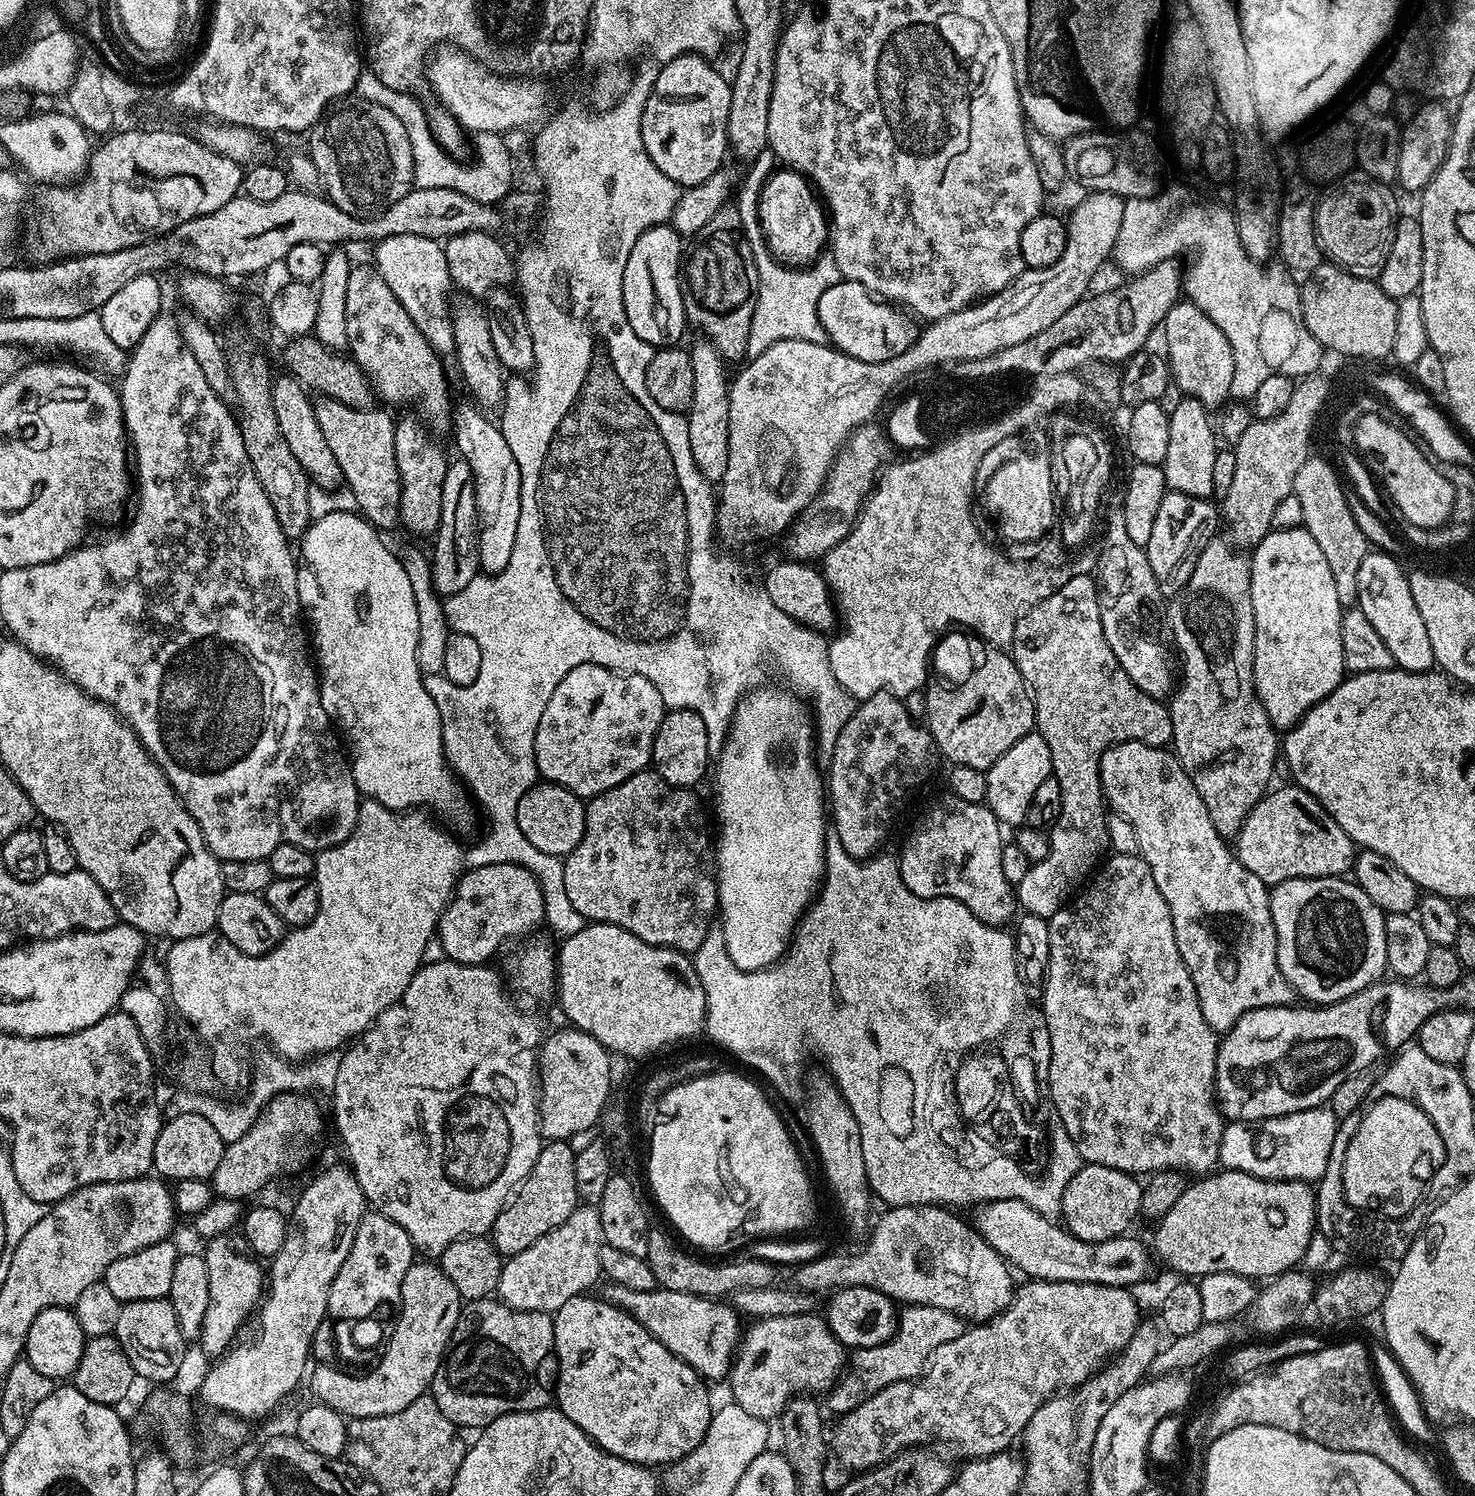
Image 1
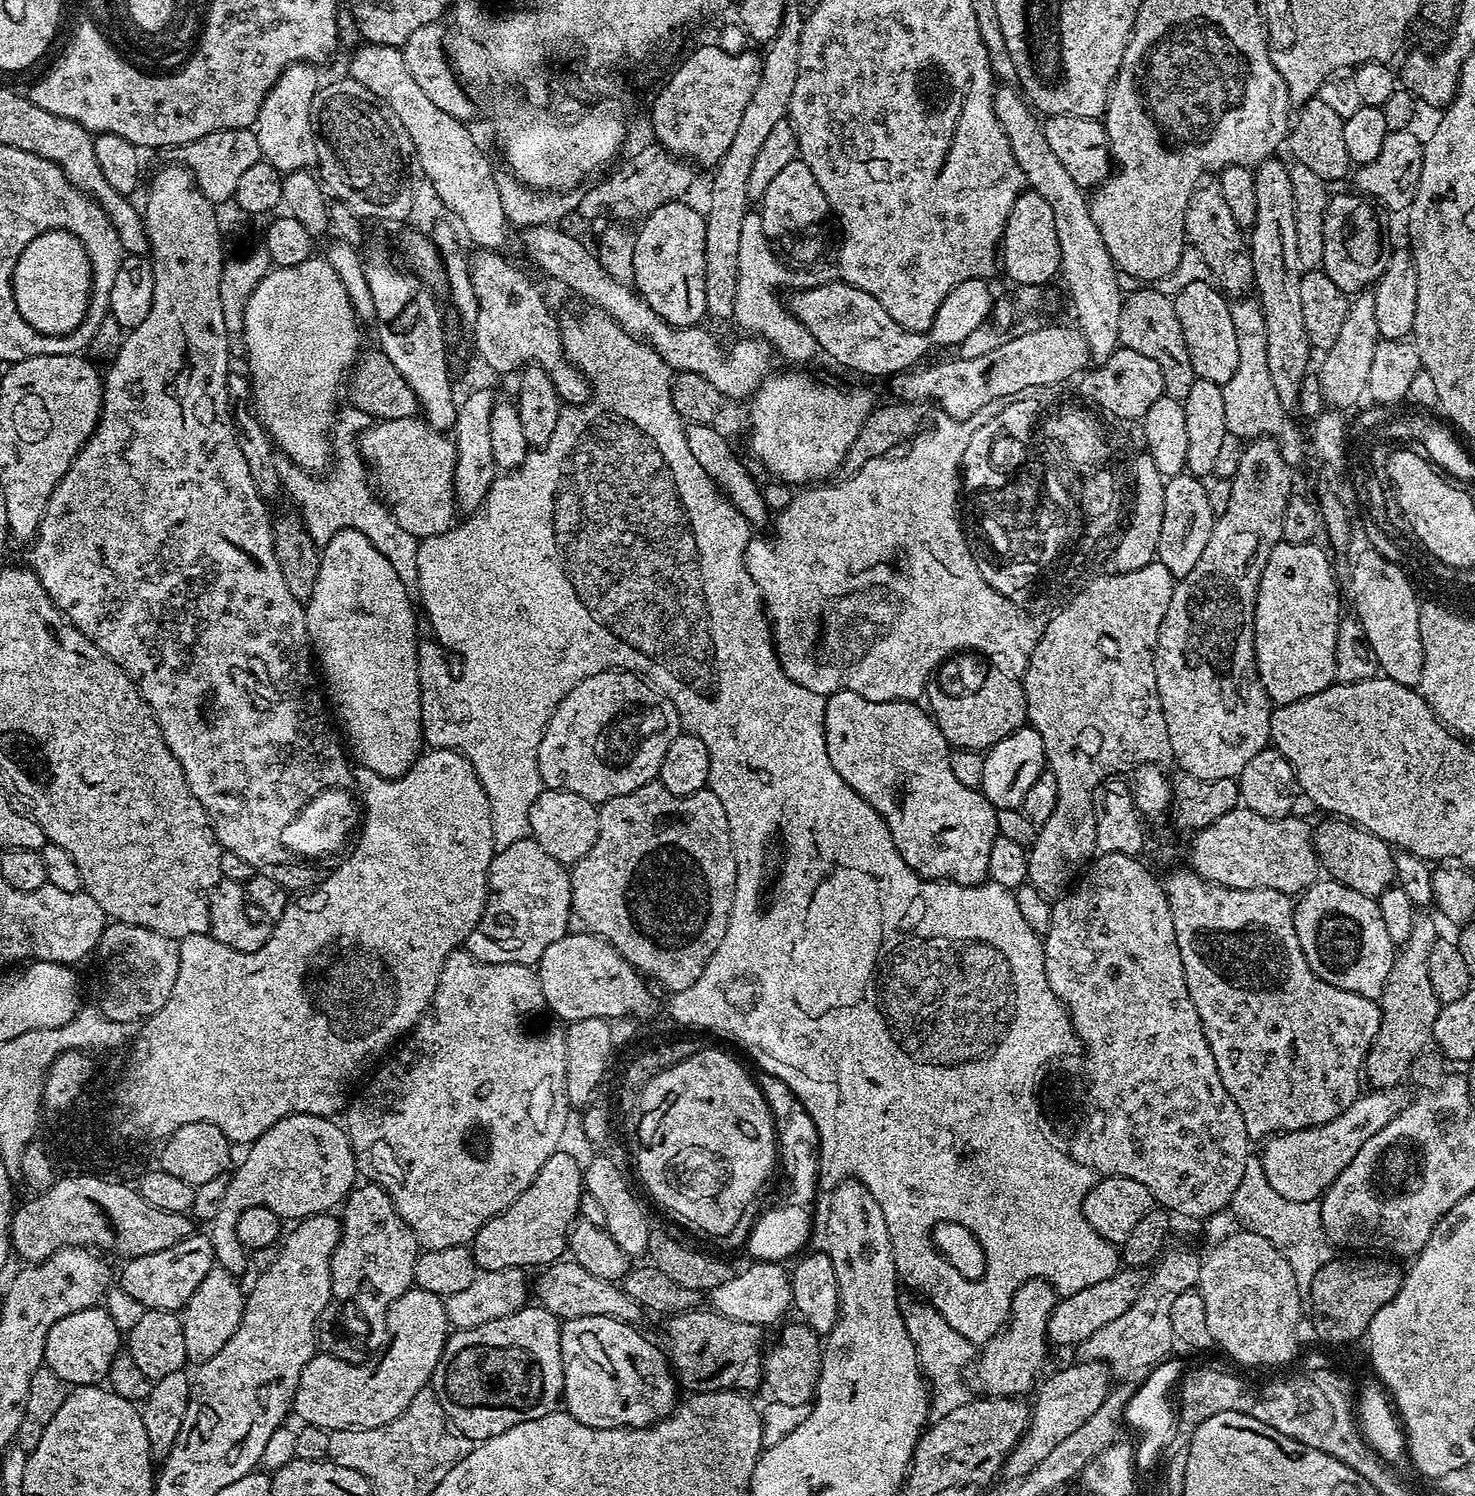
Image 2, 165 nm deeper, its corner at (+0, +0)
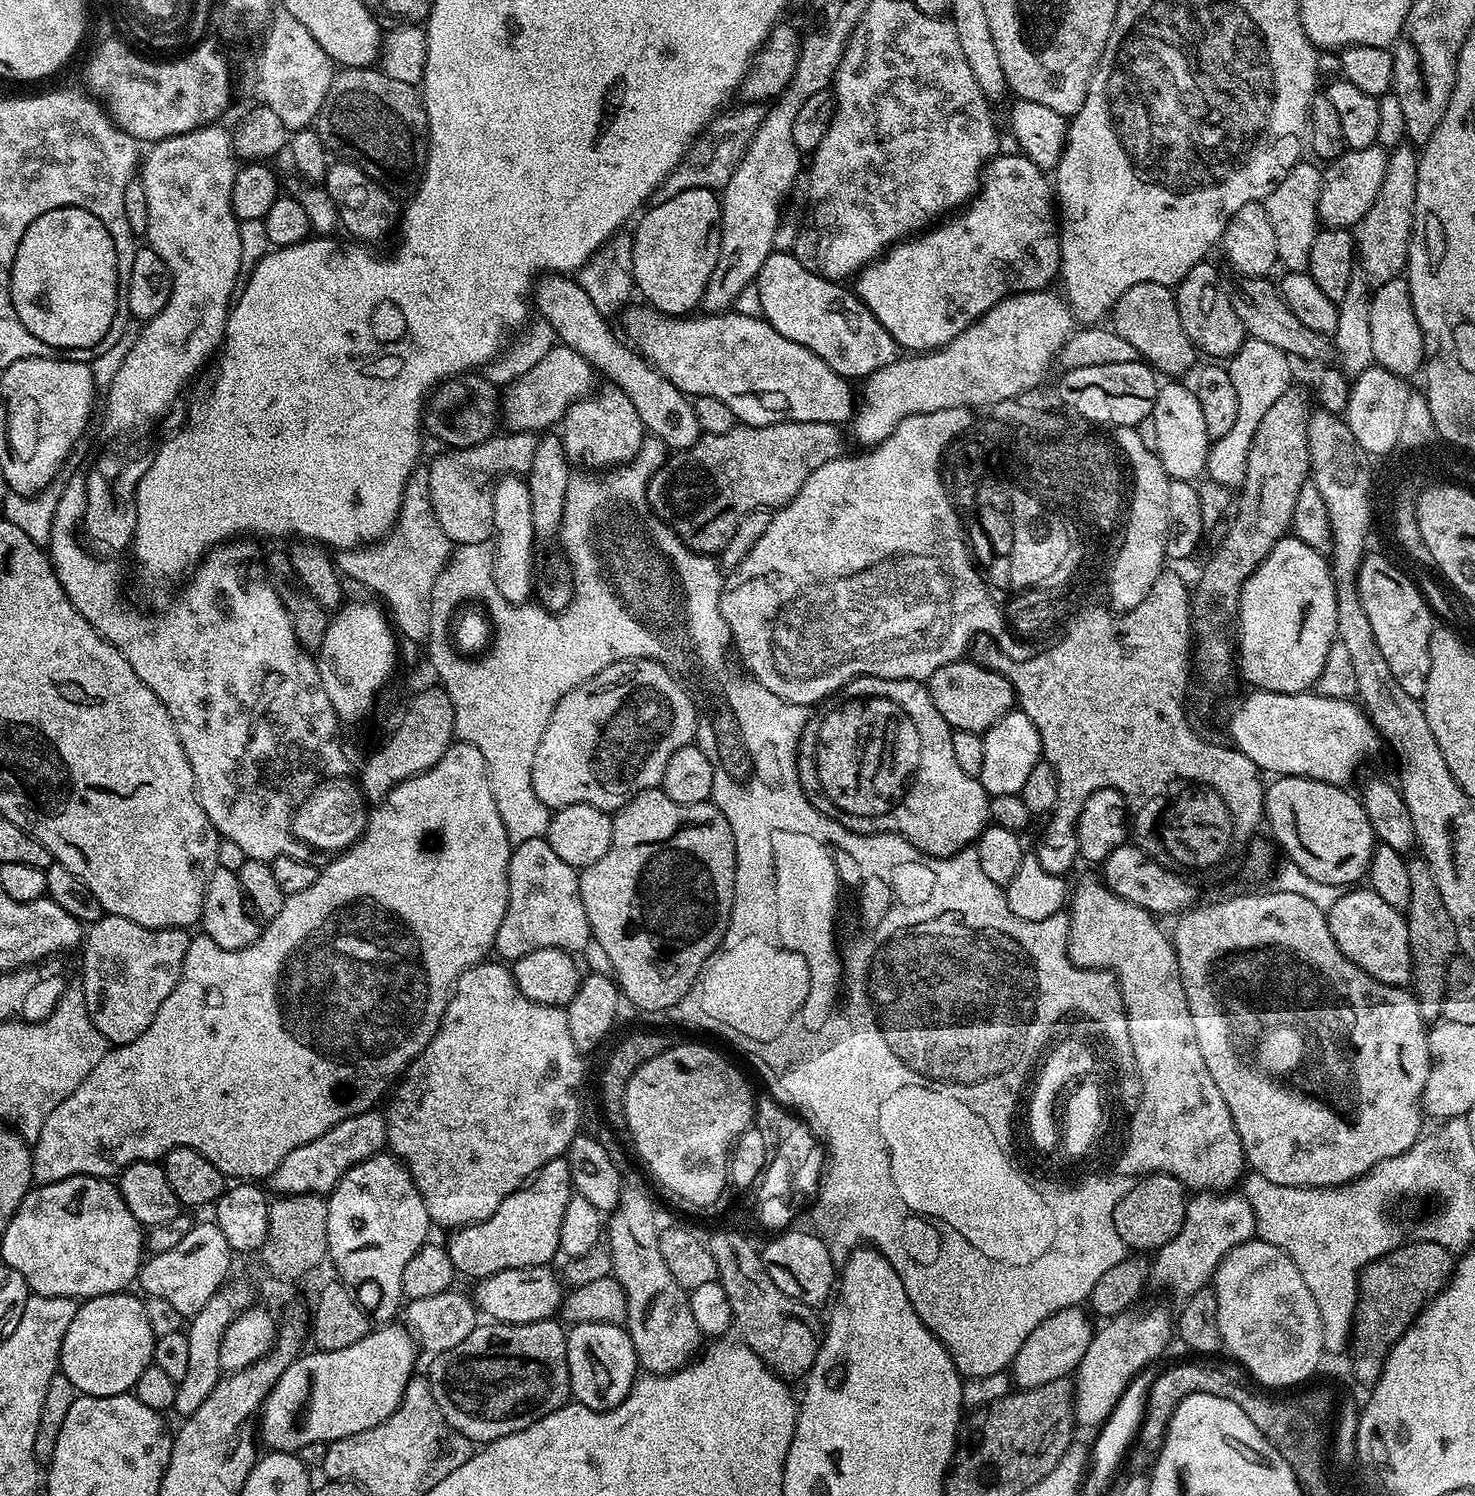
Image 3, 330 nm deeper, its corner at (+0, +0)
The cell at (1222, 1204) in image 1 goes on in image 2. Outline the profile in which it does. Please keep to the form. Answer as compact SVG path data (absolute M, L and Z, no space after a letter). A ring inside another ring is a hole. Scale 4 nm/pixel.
M1121 1270L1115 1272L1106 1282L1094 1282L1094 1286L1086 1286L1086 1290L1078 1290L1078 1294L1057 1299L1056 1308L1052 1311L1048 1323L1048 1338L1053 1345L1072 1344L1079 1346L1083 1340L1090 1338L1094 1330L1102 1330L1106 1322L1114 1322L1114 1318L1122 1318L1130 1306L1140 1297L1146 1276L1140 1270Z

